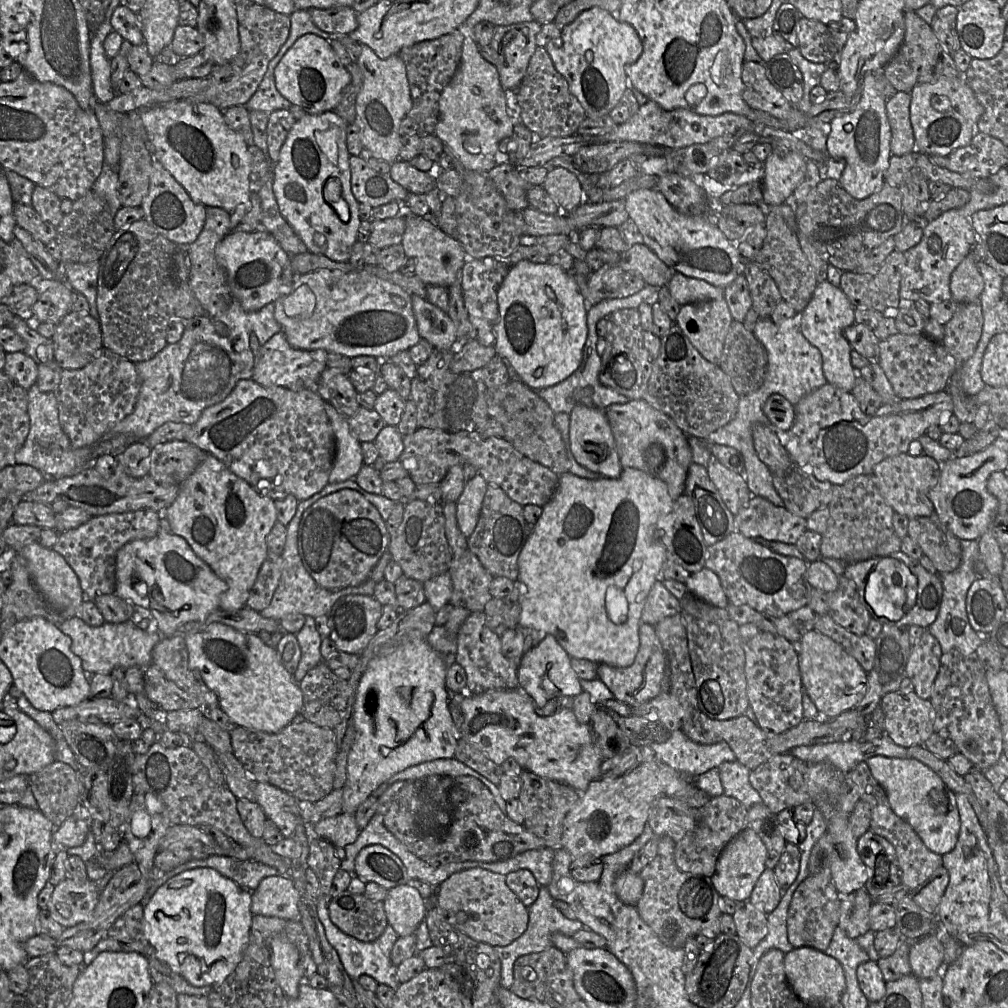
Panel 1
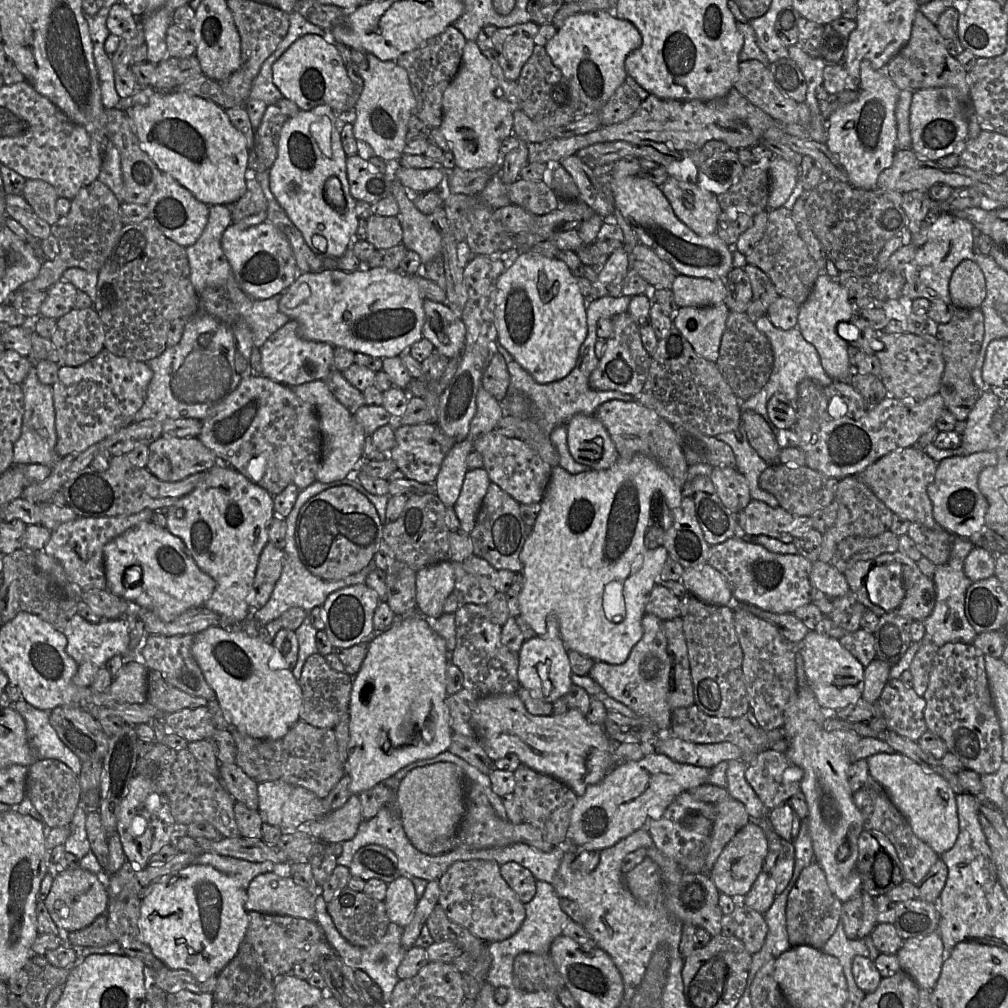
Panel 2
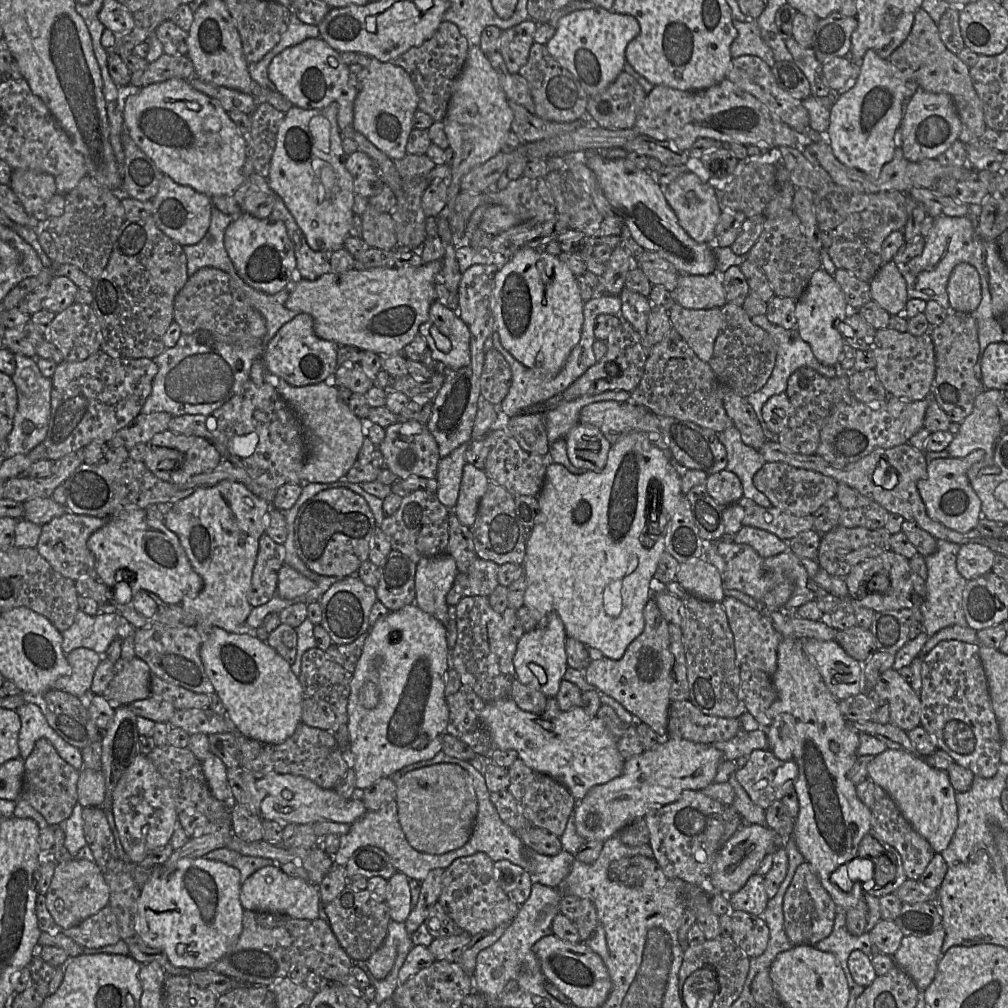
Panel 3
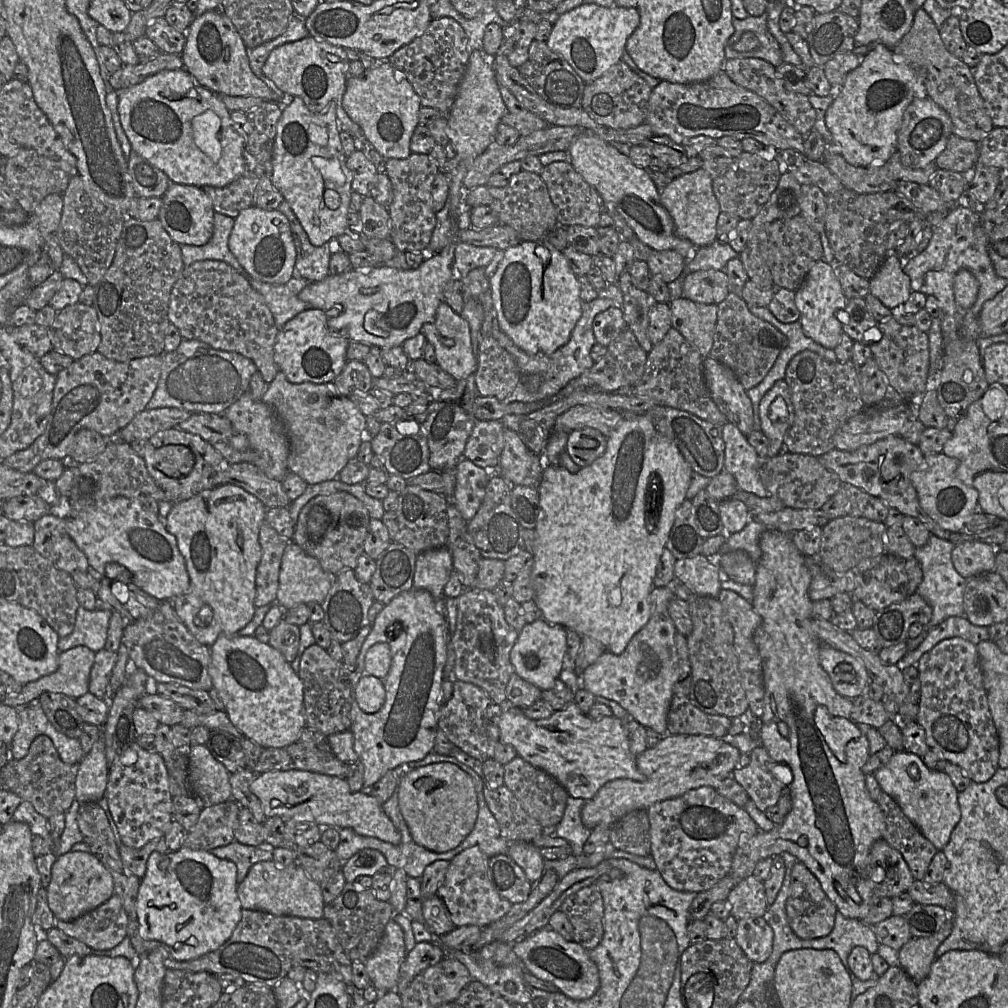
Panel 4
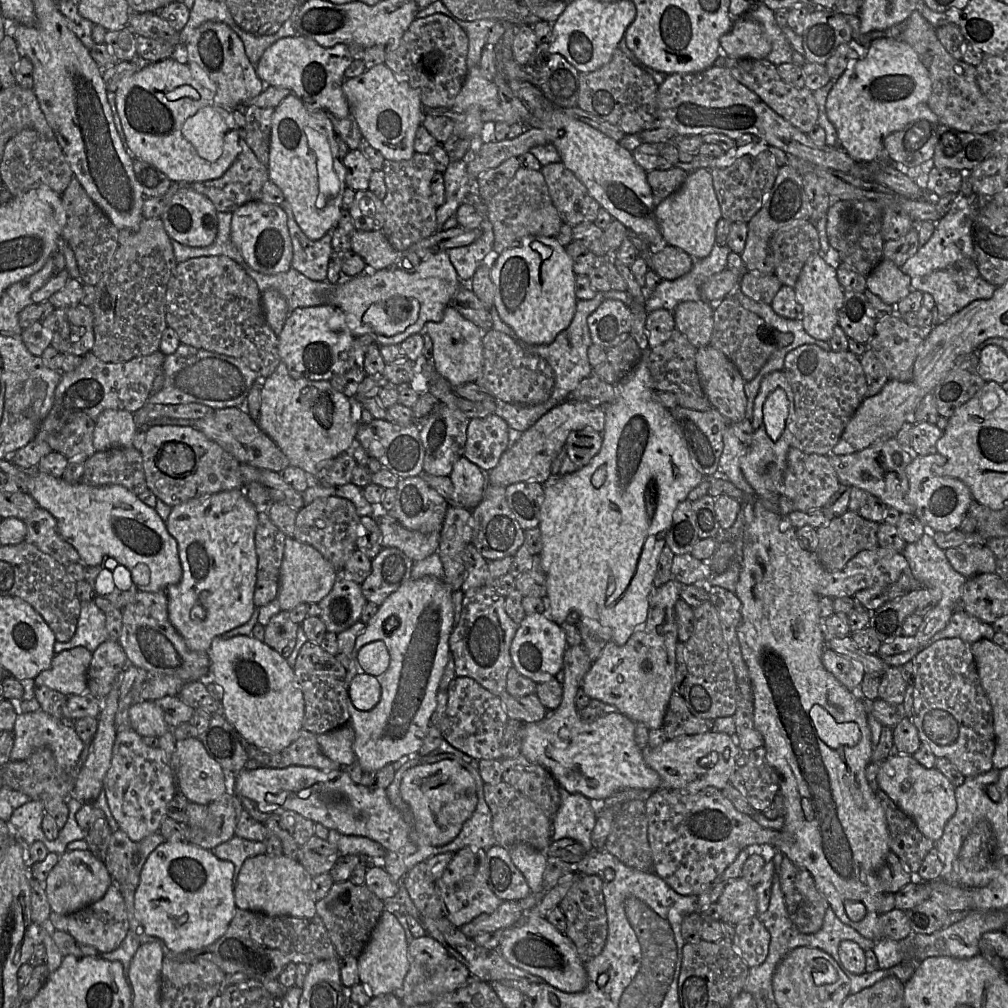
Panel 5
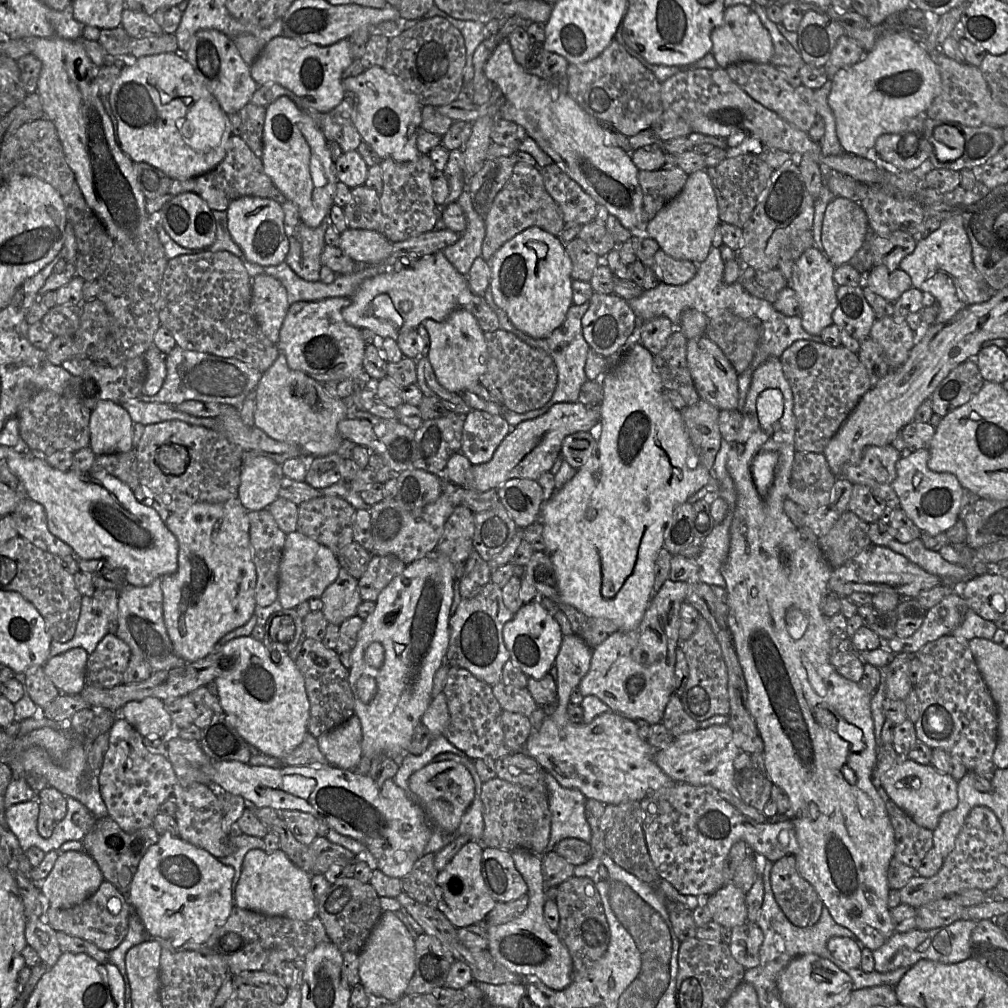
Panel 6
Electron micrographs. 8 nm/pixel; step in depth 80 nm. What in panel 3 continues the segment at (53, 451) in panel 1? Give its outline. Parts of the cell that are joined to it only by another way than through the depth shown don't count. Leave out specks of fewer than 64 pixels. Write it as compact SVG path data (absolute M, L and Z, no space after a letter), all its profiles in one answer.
M14 354L16 361L12 381L16 386L18 405L14 417L13 429L7 438L6 458L17 454L27 454L44 441L47 436L51 416L52 378L45 377L37 365L37 358Z

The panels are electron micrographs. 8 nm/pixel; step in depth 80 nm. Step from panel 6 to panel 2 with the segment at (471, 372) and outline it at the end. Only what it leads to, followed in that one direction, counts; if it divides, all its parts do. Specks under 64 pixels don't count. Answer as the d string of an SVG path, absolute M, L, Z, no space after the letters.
M424 299L425 323L422 336L428 339L444 356L449 359L461 357L466 339L466 326L446 303Z

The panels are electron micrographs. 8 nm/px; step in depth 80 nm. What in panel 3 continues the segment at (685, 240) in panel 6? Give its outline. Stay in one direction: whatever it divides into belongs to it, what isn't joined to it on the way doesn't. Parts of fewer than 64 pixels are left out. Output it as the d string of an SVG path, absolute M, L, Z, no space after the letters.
M686 172L667 186L662 187L662 193L679 224L694 241L714 244L715 227L721 211L713 187L702 182L694 173Z

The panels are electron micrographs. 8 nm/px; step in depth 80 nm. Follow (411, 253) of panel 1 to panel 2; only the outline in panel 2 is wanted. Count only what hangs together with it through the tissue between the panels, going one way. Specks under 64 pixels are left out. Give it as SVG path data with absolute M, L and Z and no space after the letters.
M387 162L387 170L384 175L387 176L391 182L391 194L399 207L398 219L403 230L402 244L407 250L414 251L419 255L423 267L423 265L429 263L437 256L442 255L442 238L429 221L429 218L415 207L410 191L396 179L395 170L397 166L399 166L397 162Z

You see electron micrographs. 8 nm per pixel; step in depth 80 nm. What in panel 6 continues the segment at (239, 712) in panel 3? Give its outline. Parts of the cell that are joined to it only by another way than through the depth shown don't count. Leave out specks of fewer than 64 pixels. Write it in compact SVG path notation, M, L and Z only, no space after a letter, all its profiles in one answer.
M251 636L234 638L224 645L217 646L216 650L233 661L233 664L215 679L219 701L229 722L247 743L256 747L264 755L283 758L291 753L302 743L308 732L309 721L309 700L303 676L295 662L287 652L278 653L278 660L274 661L271 652L263 642Z

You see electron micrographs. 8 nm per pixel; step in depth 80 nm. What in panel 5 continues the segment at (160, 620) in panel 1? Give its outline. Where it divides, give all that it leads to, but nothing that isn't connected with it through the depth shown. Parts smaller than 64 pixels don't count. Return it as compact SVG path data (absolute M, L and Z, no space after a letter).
M33 470L29 477L28 493L39 507L50 512L57 521L60 536L79 553L85 567L102 565L105 560L115 560L126 566L138 591L165 591L182 578L182 566L178 553L178 543L168 532L164 520L154 508L144 504L136 494L121 485L94 487L83 483L68 483L45 472Z

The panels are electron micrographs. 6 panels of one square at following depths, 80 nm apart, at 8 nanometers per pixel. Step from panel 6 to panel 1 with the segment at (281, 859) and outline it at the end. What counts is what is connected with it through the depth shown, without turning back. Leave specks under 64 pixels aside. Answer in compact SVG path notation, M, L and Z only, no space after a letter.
M287 875L269 876L251 892L253 915L299 920L298 892Z

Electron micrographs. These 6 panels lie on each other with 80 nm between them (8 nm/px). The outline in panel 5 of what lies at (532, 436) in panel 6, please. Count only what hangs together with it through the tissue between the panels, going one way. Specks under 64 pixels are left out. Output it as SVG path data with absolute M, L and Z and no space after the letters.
M563 401L540 417L531 427L514 437L498 464L487 472L487 484L507 487L521 481L545 483L551 476L553 459L564 447L571 431L591 428L602 433L605 426L603 406L581 401Z

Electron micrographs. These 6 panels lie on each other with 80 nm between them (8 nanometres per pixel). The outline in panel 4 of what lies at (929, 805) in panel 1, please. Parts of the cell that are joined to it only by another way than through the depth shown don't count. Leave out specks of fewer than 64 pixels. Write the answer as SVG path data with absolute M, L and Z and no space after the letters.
M905 750L895 751L890 760L873 773L881 790L900 807L903 814L919 829L937 850L948 843L960 820L958 791L943 771L929 769L922 758Z

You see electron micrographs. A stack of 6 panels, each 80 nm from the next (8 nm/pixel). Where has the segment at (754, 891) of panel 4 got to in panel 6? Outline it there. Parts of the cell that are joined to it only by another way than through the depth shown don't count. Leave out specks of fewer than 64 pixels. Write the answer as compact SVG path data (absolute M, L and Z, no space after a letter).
M732 882L725 884L714 894L703 897L712 921L733 929L747 922L746 893Z

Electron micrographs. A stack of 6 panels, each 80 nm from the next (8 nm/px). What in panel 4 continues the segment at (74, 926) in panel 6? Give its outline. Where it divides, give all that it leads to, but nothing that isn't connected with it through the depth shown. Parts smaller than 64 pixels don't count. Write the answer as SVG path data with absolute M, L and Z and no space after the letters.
M116 894L95 909L71 920L55 918L54 927L93 950L108 950L126 936L127 916Z

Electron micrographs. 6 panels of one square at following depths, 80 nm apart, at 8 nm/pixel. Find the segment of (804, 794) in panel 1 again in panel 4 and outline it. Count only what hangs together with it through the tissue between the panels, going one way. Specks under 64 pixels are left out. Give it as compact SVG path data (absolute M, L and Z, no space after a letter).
M758 746L749 754L750 763L746 767L737 767L733 778L745 789L756 807L765 812L769 807L777 805L785 784L779 782L773 774L778 765L765 747Z

